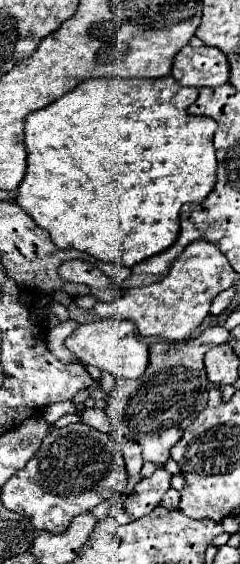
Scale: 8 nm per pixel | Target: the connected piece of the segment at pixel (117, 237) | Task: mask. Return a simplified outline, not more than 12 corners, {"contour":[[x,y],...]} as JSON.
{"contour":[[173,77],[89,79],[25,119],[17,203],[133,267],[217,181]]}

